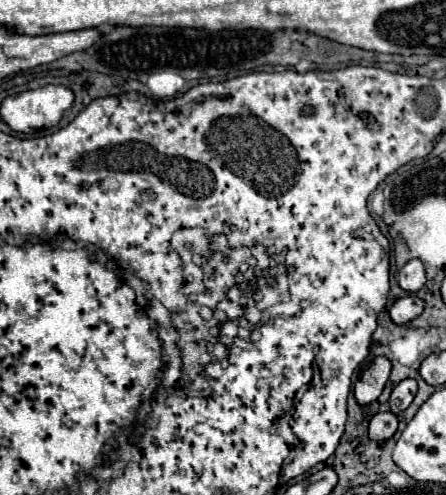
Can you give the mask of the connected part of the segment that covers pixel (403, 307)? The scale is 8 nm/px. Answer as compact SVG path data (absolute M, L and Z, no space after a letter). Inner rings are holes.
M405 296L405 298L399 298L391 306L389 314L391 314L391 318L393 318L395 324L409 324L411 320L415 320L423 312L423 308L425 308L425 302L421 298L417 298L417 296Z

